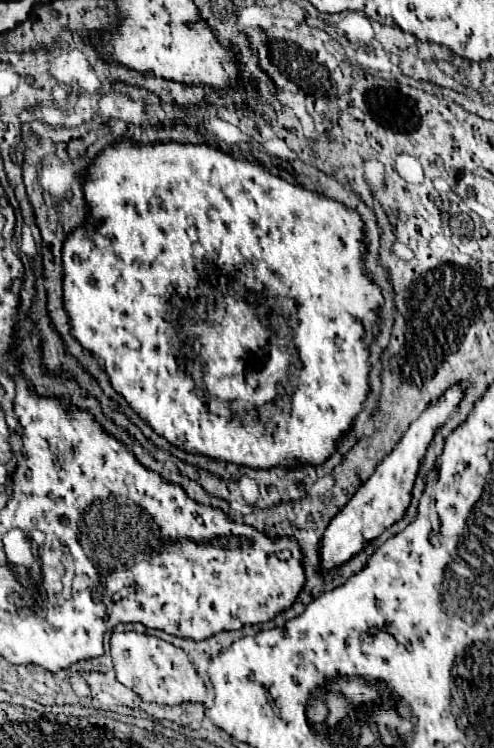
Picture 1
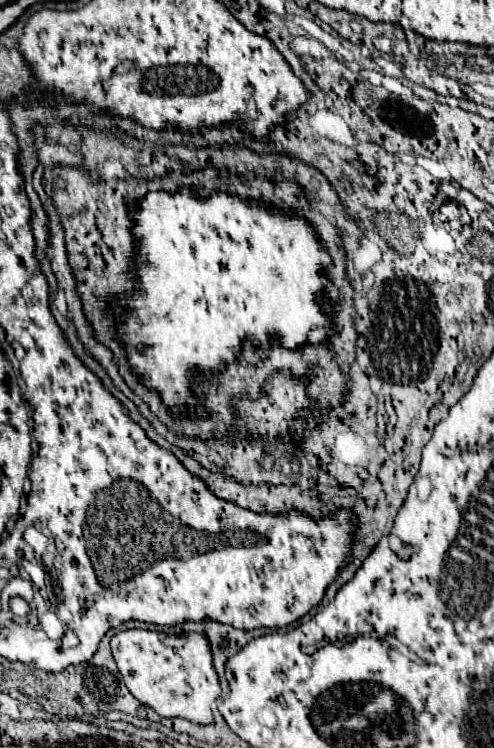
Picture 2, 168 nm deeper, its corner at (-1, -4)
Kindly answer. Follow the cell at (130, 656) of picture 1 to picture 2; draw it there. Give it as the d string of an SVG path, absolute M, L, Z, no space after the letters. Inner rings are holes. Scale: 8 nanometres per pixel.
M128 629L110 639L114 661L130 693L164 719L188 719L196 725L212 723L212 703L220 697L220 681L212 665L210 641L204 633L166 635Z

